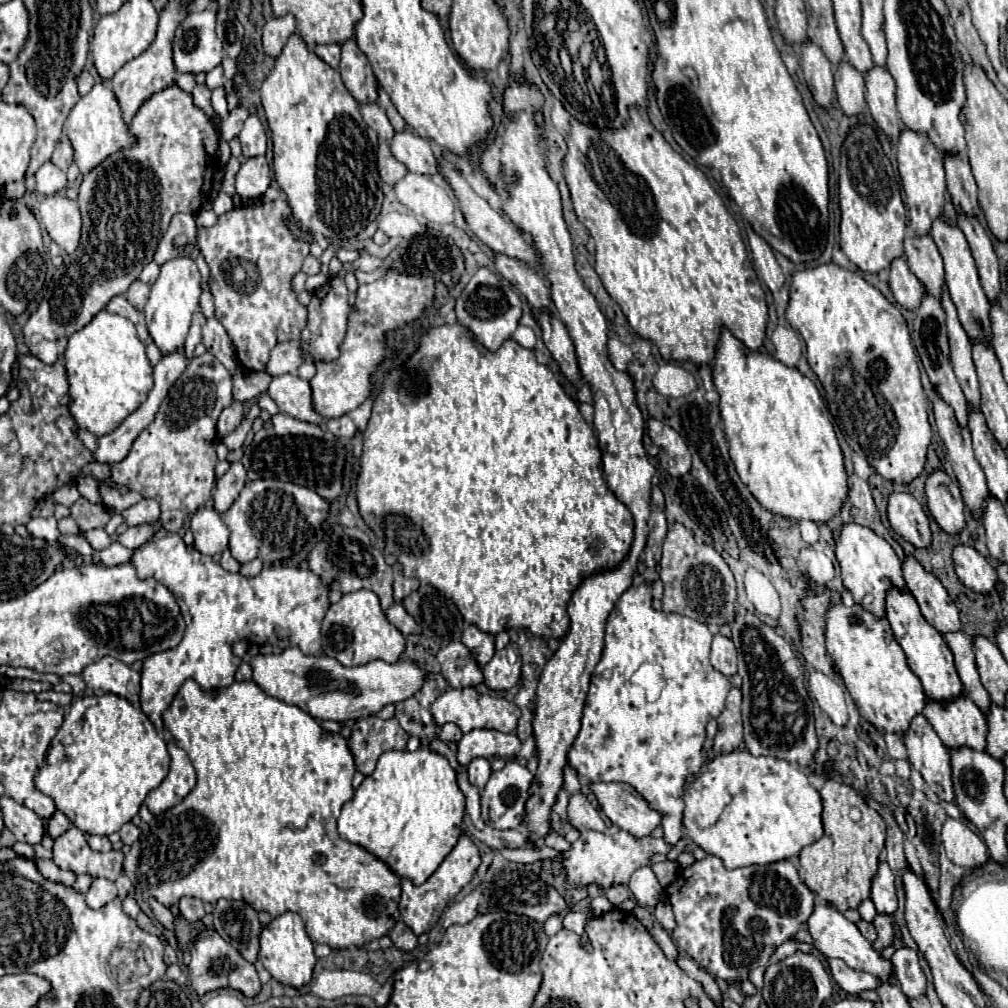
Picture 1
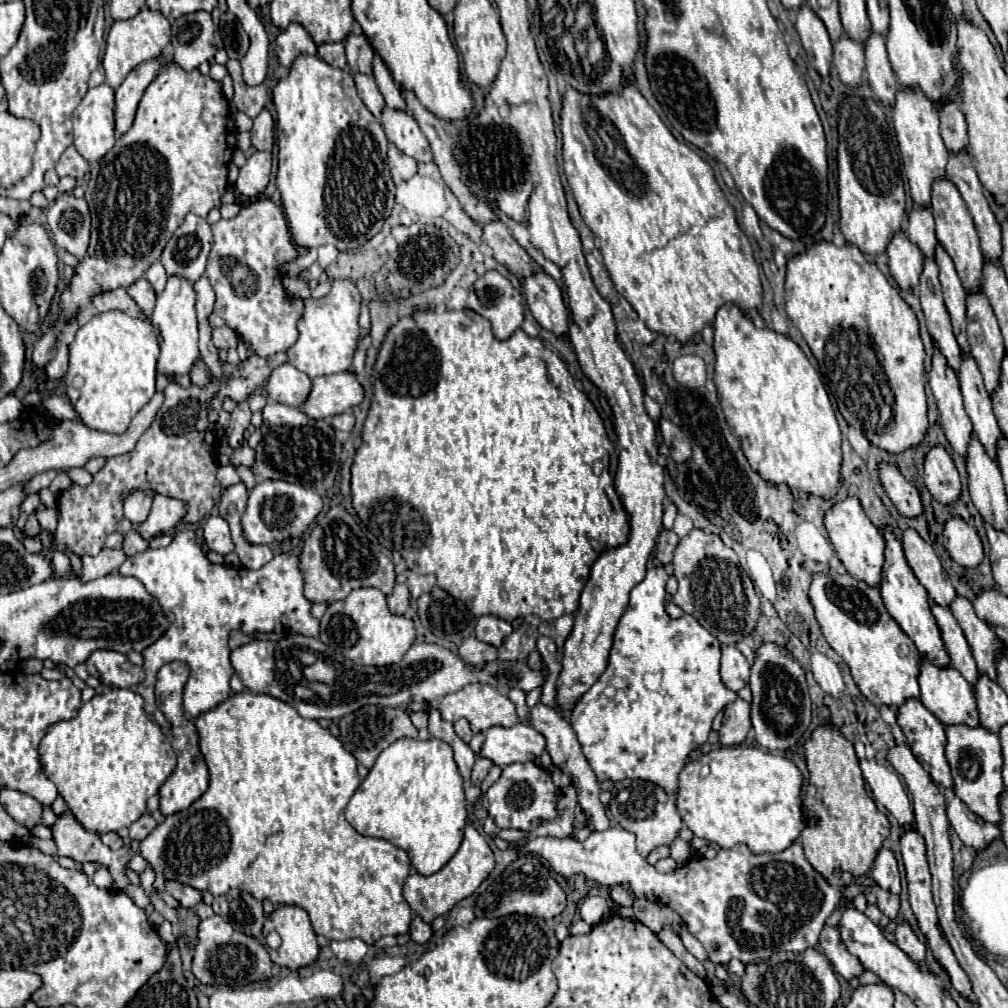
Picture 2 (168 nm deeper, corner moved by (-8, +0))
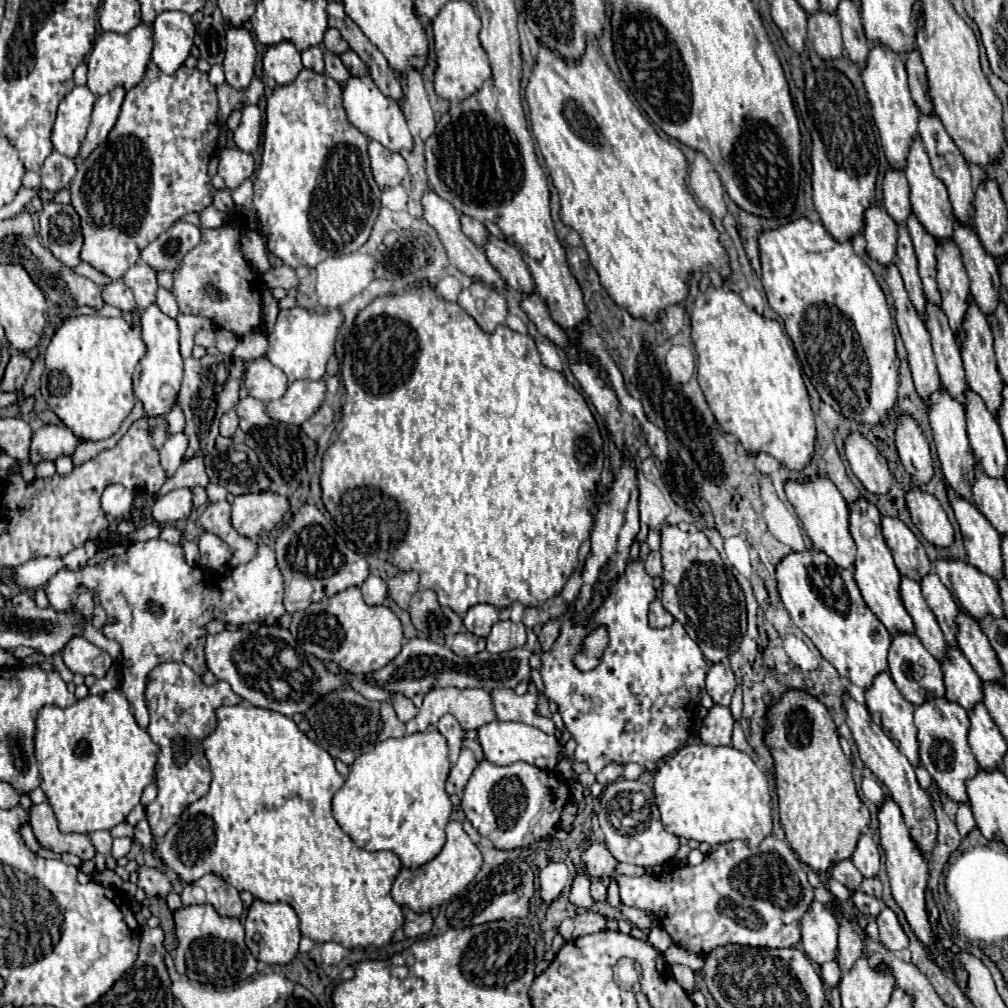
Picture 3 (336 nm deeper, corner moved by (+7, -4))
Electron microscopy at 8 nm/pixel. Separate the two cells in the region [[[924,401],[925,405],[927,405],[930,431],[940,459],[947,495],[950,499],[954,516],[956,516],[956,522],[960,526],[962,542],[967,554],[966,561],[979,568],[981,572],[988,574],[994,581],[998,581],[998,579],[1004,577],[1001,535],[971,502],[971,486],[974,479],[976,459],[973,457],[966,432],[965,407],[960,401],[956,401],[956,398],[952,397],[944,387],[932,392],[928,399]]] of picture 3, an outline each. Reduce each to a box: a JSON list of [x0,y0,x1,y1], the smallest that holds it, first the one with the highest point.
[[924,387,976,499],[944,481,1004,581]]

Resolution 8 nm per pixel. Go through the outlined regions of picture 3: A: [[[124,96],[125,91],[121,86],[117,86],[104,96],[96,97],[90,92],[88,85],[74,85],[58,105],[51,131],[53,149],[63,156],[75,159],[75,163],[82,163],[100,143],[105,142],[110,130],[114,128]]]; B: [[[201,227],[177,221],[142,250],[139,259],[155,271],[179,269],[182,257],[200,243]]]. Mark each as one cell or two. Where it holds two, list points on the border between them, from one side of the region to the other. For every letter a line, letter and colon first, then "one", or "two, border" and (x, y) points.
A: two, border (97, 97), (93, 101), (87, 130), (75, 158)
B: one

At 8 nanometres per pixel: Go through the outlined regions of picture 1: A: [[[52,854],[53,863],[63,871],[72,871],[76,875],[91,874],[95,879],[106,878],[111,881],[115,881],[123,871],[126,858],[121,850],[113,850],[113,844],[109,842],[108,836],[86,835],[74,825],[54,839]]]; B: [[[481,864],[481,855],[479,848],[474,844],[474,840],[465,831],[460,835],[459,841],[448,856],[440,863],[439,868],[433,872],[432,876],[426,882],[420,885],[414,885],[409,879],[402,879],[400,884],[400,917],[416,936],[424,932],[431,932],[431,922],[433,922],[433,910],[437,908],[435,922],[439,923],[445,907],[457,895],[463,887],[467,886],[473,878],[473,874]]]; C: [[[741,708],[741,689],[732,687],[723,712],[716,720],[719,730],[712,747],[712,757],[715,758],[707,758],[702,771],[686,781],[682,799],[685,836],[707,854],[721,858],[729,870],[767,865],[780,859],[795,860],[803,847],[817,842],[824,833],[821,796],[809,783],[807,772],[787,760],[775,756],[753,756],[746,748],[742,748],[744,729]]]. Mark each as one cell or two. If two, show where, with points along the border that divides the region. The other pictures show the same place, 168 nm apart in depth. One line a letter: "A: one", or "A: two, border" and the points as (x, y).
A: two, border (86, 835), (86, 842), (92, 849), (104, 852), (112, 850)
B: one
C: two, border (741, 748), (727, 752), (713, 754)

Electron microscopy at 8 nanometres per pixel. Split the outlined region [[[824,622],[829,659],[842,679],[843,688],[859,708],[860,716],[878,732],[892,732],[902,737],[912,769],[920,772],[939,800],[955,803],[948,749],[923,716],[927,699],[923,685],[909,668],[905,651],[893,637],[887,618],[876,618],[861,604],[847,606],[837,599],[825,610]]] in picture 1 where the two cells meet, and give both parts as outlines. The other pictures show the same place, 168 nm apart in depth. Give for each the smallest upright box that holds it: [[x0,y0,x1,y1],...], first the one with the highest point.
[[824,599,926,737],[902,713,955,803]]

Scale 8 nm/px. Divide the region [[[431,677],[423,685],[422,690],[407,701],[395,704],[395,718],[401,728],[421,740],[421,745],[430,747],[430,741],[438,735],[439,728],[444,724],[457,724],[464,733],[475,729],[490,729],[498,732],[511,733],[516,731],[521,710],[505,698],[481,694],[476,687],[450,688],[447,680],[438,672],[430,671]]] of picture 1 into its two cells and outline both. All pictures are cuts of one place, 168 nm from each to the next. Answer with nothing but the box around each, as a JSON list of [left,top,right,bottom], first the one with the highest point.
[[394,671,448,747],[431,687,521,733]]

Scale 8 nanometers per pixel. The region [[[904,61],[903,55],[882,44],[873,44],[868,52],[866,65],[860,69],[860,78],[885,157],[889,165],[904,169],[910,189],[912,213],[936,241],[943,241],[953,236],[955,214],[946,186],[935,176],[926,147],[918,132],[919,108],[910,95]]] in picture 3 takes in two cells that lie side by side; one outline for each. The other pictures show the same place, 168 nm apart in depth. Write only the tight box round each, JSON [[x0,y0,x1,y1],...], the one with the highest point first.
[[860,44,919,169],[903,135,955,241]]

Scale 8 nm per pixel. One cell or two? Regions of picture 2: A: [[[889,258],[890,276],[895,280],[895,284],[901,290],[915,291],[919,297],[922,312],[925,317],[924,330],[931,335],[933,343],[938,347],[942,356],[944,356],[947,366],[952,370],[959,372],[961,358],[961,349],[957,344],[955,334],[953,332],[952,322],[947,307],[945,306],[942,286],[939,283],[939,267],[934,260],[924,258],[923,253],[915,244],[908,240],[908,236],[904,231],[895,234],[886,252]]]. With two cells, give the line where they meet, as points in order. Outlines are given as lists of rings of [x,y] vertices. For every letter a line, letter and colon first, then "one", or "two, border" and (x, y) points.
A: two, border (924, 258), (919, 274), (916, 290)

